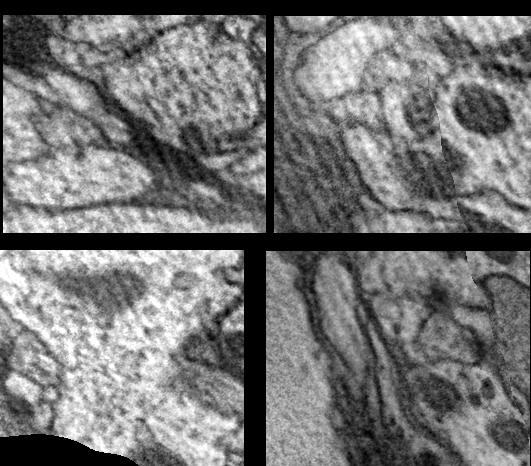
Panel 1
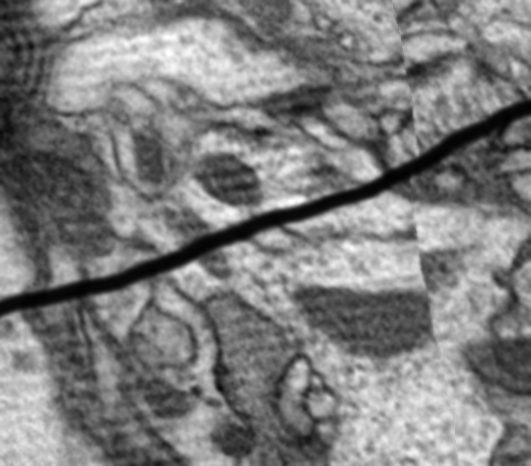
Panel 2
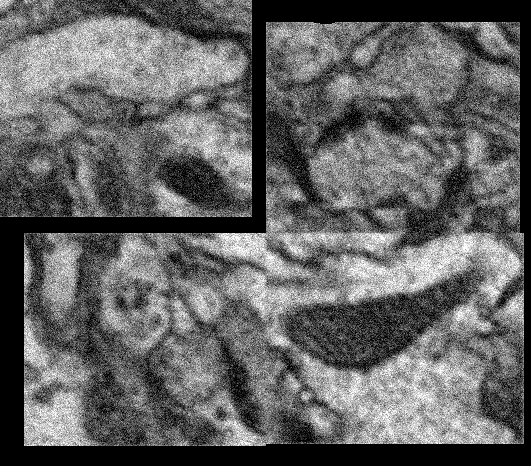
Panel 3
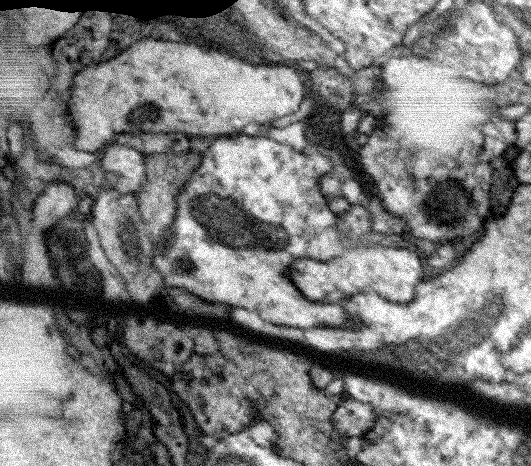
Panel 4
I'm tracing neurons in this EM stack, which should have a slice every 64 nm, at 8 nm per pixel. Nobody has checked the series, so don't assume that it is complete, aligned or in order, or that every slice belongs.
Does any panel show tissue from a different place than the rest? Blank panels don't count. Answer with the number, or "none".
none

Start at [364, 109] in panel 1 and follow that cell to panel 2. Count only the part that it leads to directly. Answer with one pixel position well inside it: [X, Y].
[103, 144]

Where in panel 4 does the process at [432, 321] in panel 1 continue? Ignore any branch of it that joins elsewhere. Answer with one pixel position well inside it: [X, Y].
[219, 392]

